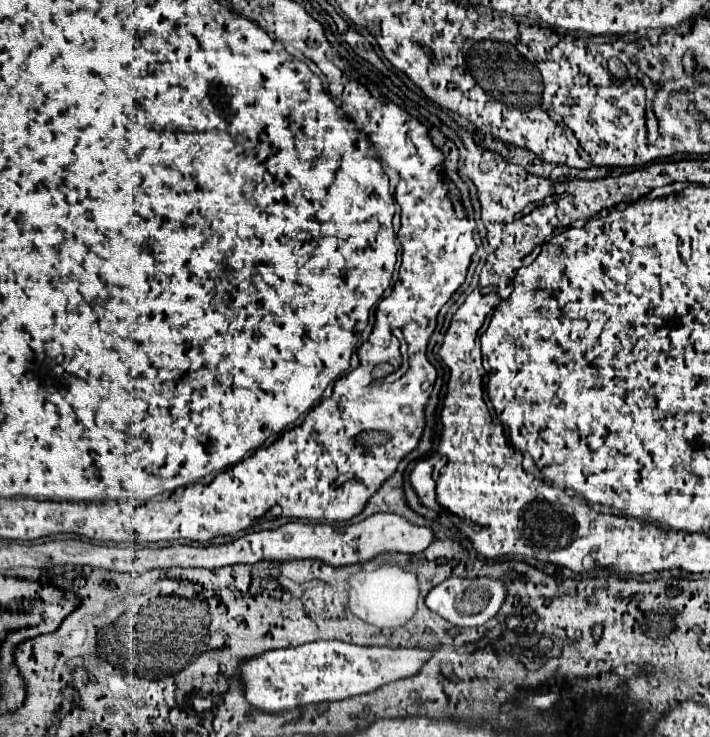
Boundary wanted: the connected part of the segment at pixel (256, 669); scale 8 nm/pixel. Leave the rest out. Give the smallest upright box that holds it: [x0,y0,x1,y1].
[241,641,429,713]

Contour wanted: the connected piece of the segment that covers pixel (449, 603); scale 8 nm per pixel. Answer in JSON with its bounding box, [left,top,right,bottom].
[425,577,507,625]

